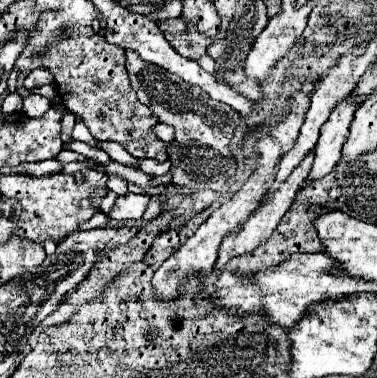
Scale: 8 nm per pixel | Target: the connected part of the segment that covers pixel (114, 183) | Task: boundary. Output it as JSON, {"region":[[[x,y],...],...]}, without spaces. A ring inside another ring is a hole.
{"region":[[[108,174],[108,188],[112,190],[112,192],[116,192],[118,196],[122,196],[122,194],[126,194],[126,180],[122,180],[122,176],[116,176],[116,174]]]}

